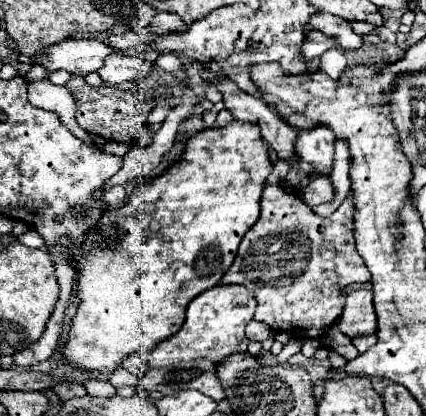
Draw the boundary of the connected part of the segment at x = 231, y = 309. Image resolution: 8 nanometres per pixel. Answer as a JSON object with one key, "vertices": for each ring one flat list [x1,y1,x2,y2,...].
{"vertices":[[214,286,190,302,186,322,174,334,174,338,166,338,160,346,146,352,144,358,150,368,162,368,178,362,190,362,196,358,208,358,212,362,218,362,234,352,244,352,250,342,244,334,244,328,252,320,254,310,256,298,252,298,252,294,244,286]]}

